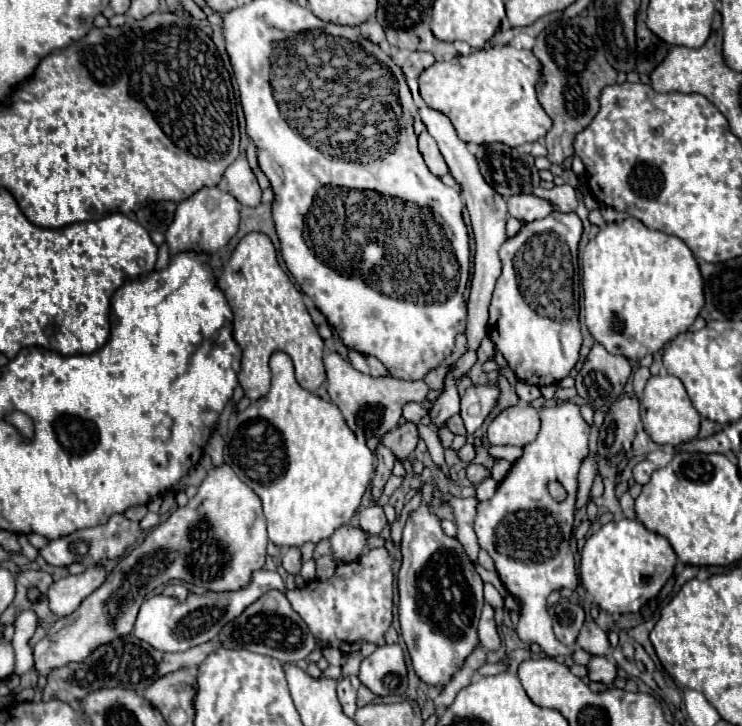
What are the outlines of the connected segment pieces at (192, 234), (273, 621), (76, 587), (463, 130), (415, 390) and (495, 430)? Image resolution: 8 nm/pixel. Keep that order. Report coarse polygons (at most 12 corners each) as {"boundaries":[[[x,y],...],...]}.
{"boundaries":[[[205,186],[175,210],[171,254],[217,252],[239,228],[239,202]],[[273,590],[221,628],[223,648],[279,662],[317,646],[285,594]],[[101,566],[65,576],[47,590],[49,610],[69,616],[105,582]],[[513,46],[435,62],[429,108],[463,142],[521,146],[551,128],[541,64]],[[331,352],[323,358],[331,402],[359,440],[397,426],[423,380],[367,376]],[[505,408],[487,428],[493,446],[537,438],[539,412]]]}

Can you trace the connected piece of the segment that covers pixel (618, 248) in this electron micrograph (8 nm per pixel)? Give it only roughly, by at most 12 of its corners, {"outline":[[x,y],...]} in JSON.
{"outline":[[637,218],[581,256],[589,332],[629,360],[695,322],[687,244]]}

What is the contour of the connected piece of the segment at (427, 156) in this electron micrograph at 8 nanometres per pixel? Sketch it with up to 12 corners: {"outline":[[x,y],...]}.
{"outline":[[419,134],[419,152],[435,176],[449,172],[437,142]]}

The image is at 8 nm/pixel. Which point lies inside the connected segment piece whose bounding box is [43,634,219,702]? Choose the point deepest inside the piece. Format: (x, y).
(127, 662)

